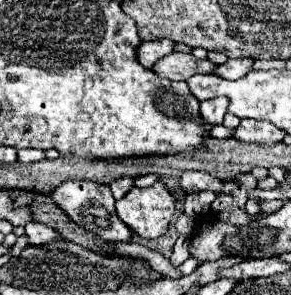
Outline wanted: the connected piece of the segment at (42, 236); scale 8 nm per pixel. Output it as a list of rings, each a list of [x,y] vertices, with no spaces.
[[[29,220],[25,224],[25,234],[29,236],[29,244],[37,244],[37,246],[61,238],[51,226],[47,226],[43,222],[35,222],[35,220]]]

